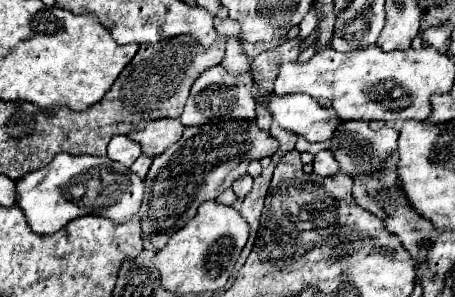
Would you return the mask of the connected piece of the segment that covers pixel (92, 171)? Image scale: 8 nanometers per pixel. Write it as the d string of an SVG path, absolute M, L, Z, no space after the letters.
M68 152L56 154L46 168L34 170L16 182L16 204L24 210L30 228L38 234L58 232L70 220L86 214L124 222L140 210L142 194L144 180L134 176L126 166L106 156L72 156Z

